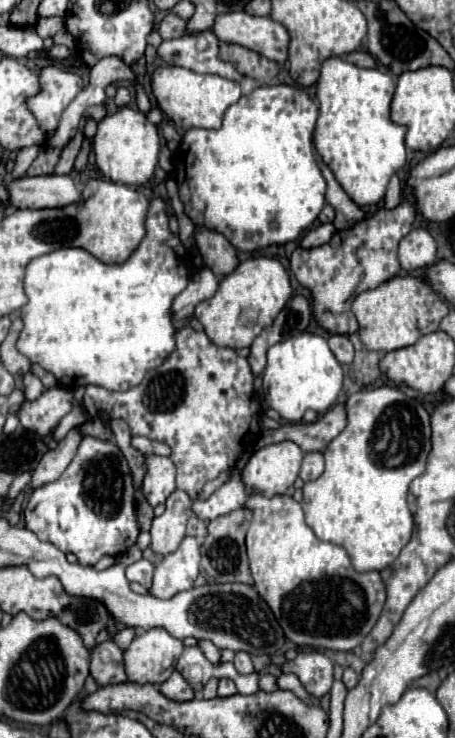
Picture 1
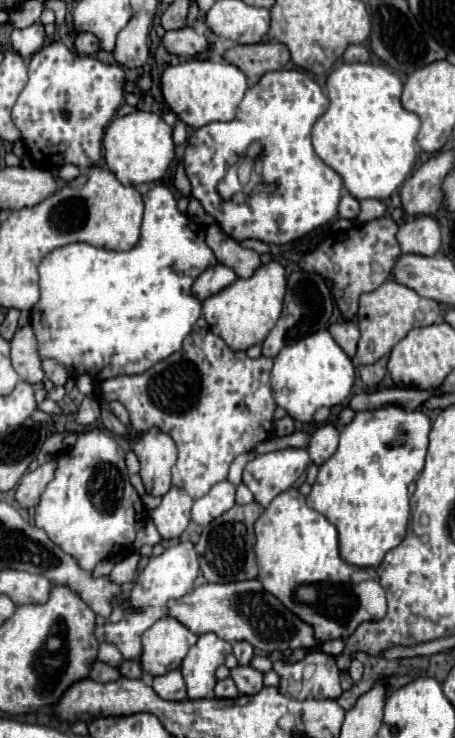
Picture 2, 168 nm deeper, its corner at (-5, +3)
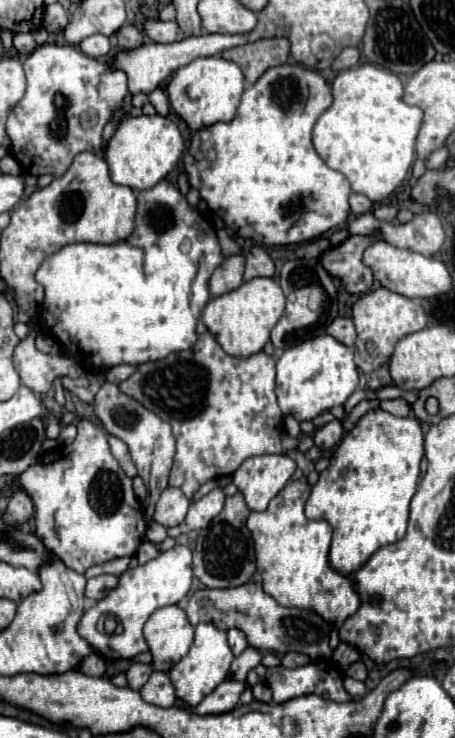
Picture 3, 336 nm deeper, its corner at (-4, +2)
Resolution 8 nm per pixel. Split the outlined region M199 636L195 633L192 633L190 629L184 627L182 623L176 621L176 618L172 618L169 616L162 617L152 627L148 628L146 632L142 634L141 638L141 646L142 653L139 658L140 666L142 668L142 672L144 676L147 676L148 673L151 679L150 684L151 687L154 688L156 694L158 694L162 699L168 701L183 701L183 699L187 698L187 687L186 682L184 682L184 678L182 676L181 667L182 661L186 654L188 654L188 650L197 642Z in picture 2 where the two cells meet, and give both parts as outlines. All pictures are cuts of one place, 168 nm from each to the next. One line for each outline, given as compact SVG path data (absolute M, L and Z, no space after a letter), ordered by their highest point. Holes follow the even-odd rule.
M169 616L160 618L142 634L142 653L139 662L144 676L150 673L149 677L153 679L153 677L166 675L166 673L179 669L184 657L188 654L188 650L197 642L198 638L198 635L176 621L176 618Z
M179 669L153 677L150 681L151 687L162 699L168 701L183 701L187 698L186 682Z

